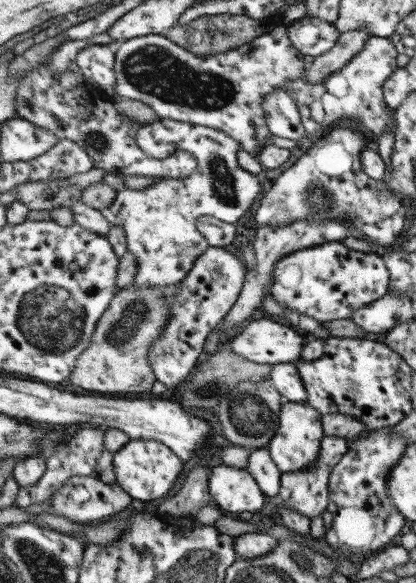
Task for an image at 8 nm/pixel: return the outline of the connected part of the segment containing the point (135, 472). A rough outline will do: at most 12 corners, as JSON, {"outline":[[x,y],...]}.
{"outline":[[158,440],[114,455],[117,482],[137,501],[162,498],[183,460]]}

